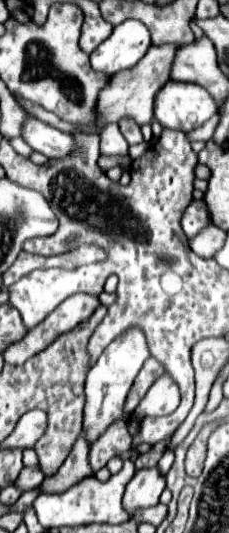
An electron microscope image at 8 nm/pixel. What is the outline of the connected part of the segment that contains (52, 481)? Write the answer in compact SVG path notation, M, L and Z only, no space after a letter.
M80 435L80 439L72 447L72 453L64 461L64 465L56 471L56 475L44 479L44 483L40 485L40 491L42 493L64 493L74 483L80 483L82 479L92 477L94 471L88 463L88 449L90 447L84 441L84 435Z

